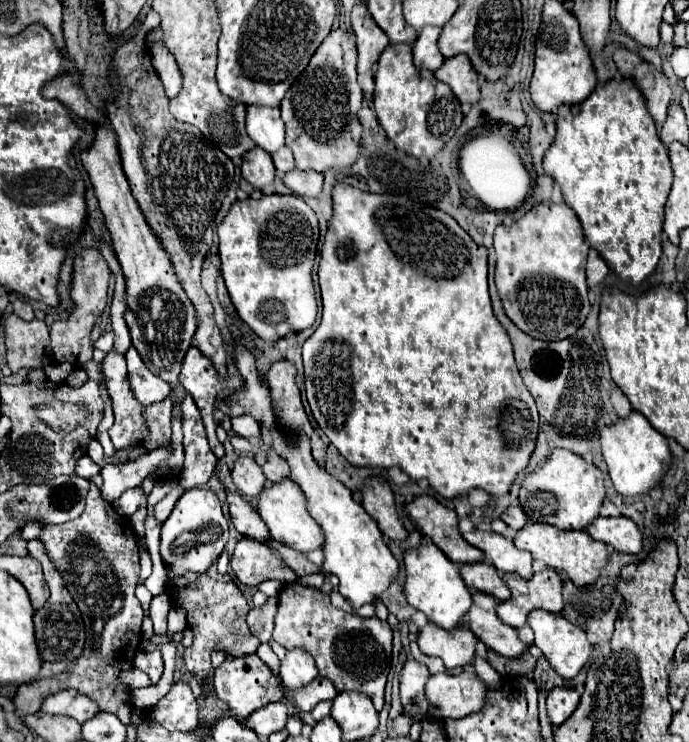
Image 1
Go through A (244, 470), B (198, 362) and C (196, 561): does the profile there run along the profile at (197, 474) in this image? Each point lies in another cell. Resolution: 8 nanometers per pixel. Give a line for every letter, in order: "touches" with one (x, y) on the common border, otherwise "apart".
A: apart
B: touches (203, 425)
C: touches (194, 487)

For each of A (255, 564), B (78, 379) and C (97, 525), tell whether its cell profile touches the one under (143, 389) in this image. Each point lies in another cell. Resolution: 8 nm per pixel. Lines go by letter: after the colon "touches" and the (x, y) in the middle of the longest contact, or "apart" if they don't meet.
A: apart
B: apart
C: apart

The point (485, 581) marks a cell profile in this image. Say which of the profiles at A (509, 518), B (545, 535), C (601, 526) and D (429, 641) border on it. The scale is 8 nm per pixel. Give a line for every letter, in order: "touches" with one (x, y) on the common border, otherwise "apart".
A: apart
B: apart
C: apart
D: apart

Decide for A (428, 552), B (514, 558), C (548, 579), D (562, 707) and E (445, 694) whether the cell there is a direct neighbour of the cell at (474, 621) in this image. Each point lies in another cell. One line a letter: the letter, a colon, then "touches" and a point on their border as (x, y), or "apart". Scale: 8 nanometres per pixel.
A: touches (468, 609)
B: apart
C: touches (500, 618)
D: apart
E: apart

